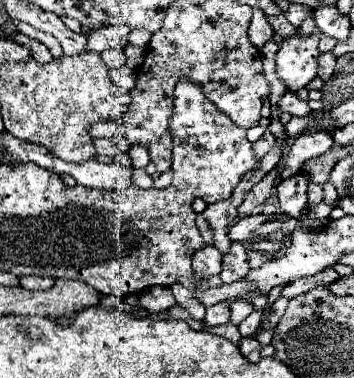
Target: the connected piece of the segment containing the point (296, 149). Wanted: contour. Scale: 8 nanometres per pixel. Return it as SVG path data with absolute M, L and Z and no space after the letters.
M312 130L312 132L304 132L304 134L296 136L288 146L290 150L280 168L280 176L288 178L288 176L296 174L308 158L326 154L326 150L330 150L332 144L334 144L332 136L326 134L324 130Z

